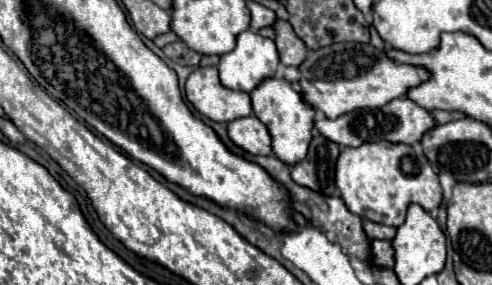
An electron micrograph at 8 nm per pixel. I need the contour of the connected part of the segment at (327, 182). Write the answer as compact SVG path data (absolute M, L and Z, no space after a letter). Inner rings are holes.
M314 135L306 159L296 167L290 167L290 175L298 185L308 187L324 197L332 197L336 195L334 165L338 155L340 147L336 147L336 143L328 143L328 139L322 135Z

